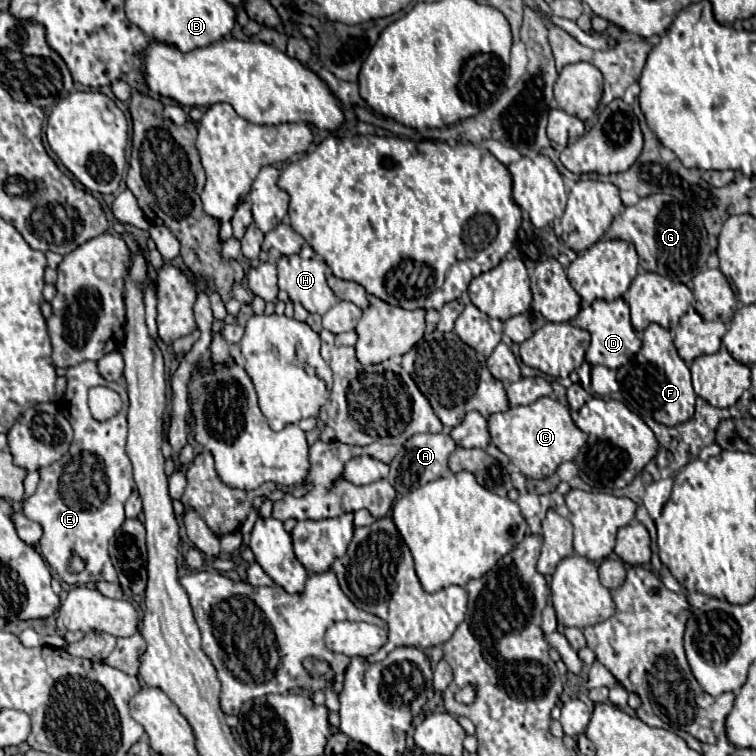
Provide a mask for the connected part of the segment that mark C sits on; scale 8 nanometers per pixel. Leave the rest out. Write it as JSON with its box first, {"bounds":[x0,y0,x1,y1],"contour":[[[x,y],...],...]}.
{"bounds":[488,397,586,479],"contour":[[[540,397],[532,405],[510,407],[504,413],[488,417],[488,431],[492,443],[530,479],[552,477],[562,461],[572,461],[580,447],[586,443],[586,435],[574,425],[568,407],[554,397]]]}

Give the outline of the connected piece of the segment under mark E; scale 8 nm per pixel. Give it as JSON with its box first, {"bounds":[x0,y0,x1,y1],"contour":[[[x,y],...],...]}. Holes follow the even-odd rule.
{"bounds":[24,361,134,585],"contour":[[[84,361],[76,367],[66,369],[66,379],[68,379],[68,389],[64,393],[66,401],[66,417],[74,429],[74,441],[70,443],[68,453],[58,459],[56,463],[42,467],[40,469],[40,483],[34,495],[24,499],[24,515],[36,523],[42,525],[44,535],[38,543],[40,555],[46,559],[46,563],[54,569],[54,573],[68,585],[94,585],[96,581],[116,581],[116,569],[112,565],[112,559],[108,555],[108,541],[116,533],[116,529],[122,527],[124,523],[124,503],[134,491],[134,479],[132,479],[132,465],[126,457],[126,409],[128,409],[128,395],[126,389],[118,383],[108,383],[100,373],[94,361]],[[94,385],[108,385],[114,387],[114,391],[122,397],[122,409],[118,415],[114,415],[108,421],[96,421],[90,415],[86,395],[88,389]],[[76,553],[86,561],[86,569],[78,575],[68,571],[68,559],[70,555]]]}

